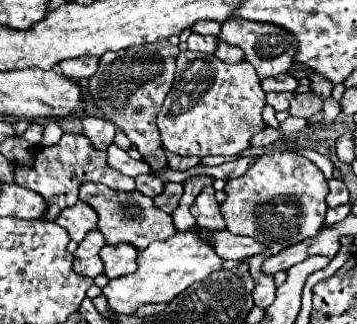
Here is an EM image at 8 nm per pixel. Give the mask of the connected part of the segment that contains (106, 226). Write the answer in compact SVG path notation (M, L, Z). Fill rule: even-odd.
M84 183L80 187L80 199L84 203L88 203L98 213L98 217L100 217L98 229L104 235L108 245L130 243L130 245L134 245L136 249L142 251L152 241L166 241L170 235L176 233L170 215L156 209L152 205L152 199L138 193L138 191L122 193L122 191L112 191L110 187L106 187L102 183Z

